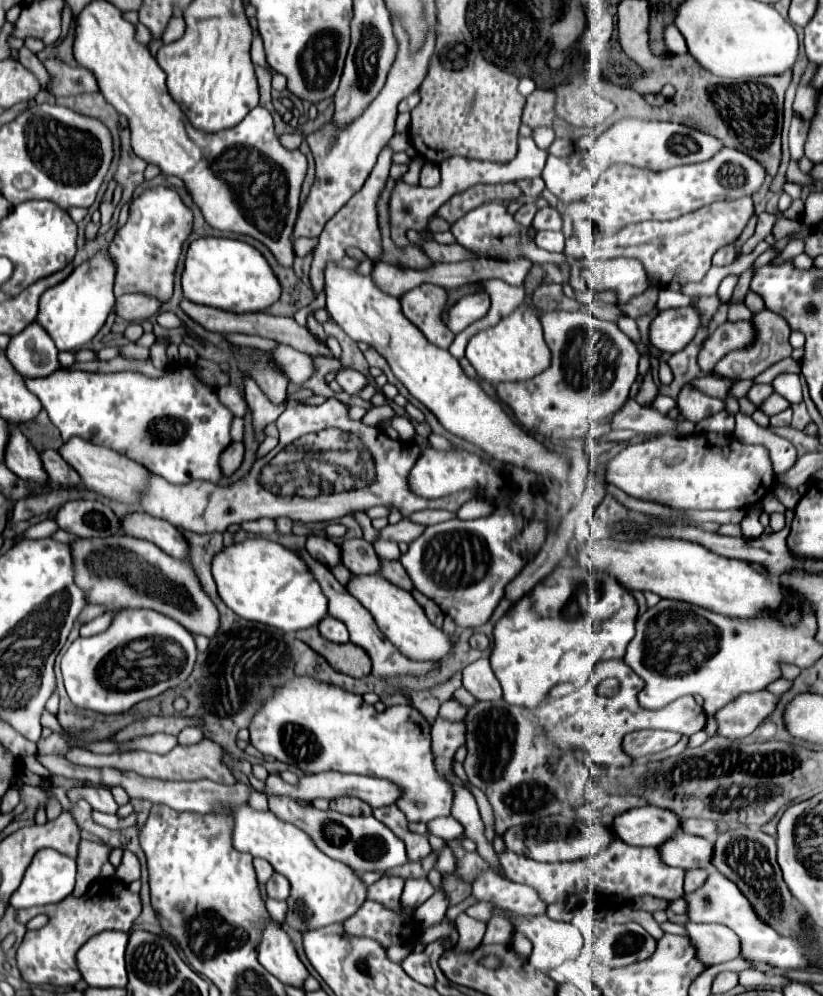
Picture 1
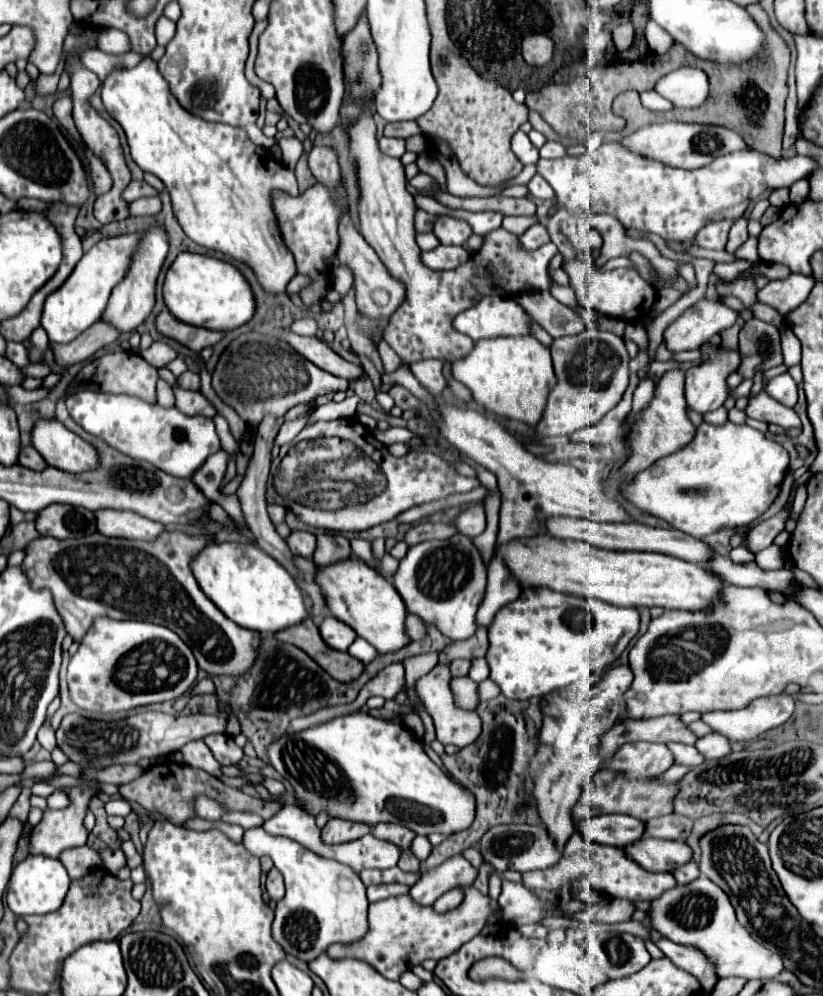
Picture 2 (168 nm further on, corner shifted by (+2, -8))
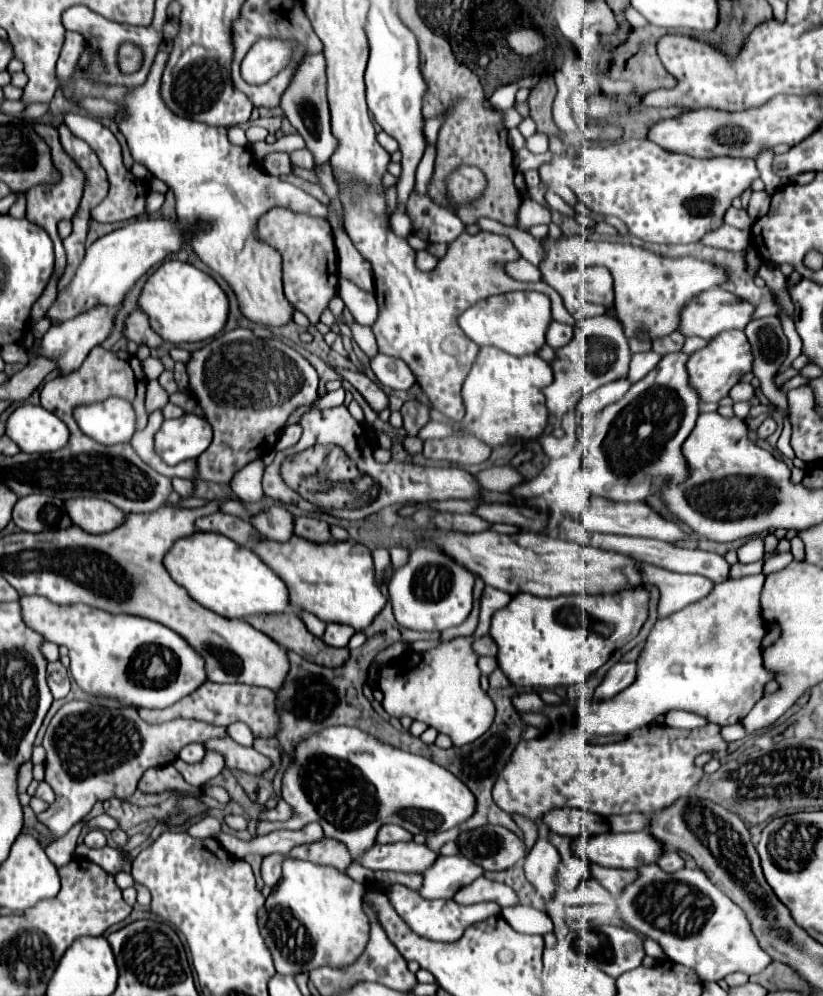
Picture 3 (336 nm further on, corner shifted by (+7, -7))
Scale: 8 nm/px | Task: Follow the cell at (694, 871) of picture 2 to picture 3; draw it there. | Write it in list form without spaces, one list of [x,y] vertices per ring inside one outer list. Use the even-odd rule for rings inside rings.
[[[666,851],[664,857],[660,857],[658,865],[660,865],[660,869],[674,873],[674,871],[680,871],[684,867],[684,859],[676,851]]]

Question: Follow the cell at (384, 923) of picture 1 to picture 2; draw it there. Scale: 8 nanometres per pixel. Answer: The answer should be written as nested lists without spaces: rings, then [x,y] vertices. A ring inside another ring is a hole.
[[[469,886],[465,890],[465,900],[444,914],[437,913],[432,906],[422,906],[413,902],[409,894],[385,898],[381,902],[369,904],[369,932],[359,942],[349,946],[333,944],[329,946],[329,958],[357,958],[373,966],[379,974],[389,980],[399,980],[399,976],[427,958],[445,958],[469,942],[481,932],[481,928],[501,912],[499,904],[489,896],[481,894],[477,888]]]

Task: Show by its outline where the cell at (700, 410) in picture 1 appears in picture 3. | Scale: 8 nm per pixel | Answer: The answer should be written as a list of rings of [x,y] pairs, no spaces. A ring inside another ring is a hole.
[[[724,331],[716,335],[716,339],[712,339],[704,349],[692,353],[686,369],[690,377],[690,387],[696,391],[700,401],[718,403],[722,397],[728,395],[728,391],[738,383],[738,379],[752,369],[752,351],[748,339],[742,331]]]

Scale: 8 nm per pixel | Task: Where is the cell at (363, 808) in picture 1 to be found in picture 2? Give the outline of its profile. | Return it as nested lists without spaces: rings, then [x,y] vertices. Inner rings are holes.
[[[331,818],[325,828],[321,830],[321,840],[329,842],[329,844],[337,844],[337,842],[351,842],[357,840],[365,834],[369,834],[371,828],[367,824],[357,824],[357,822],[347,822],[341,818]]]

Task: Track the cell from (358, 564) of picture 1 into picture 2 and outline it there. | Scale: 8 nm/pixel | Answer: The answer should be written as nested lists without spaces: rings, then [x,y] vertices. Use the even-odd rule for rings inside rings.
[[[319,534],[317,536],[317,550],[313,552],[313,562],[317,566],[327,566],[333,564],[337,560],[349,558],[351,556],[351,548],[349,548],[349,540],[343,538],[341,534]]]

